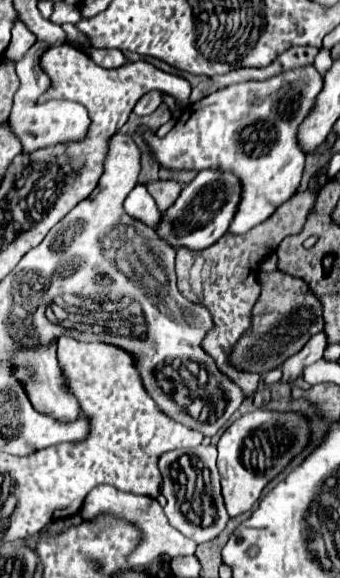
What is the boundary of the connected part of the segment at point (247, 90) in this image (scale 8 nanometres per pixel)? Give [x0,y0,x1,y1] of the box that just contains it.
[139,67,323,233]

